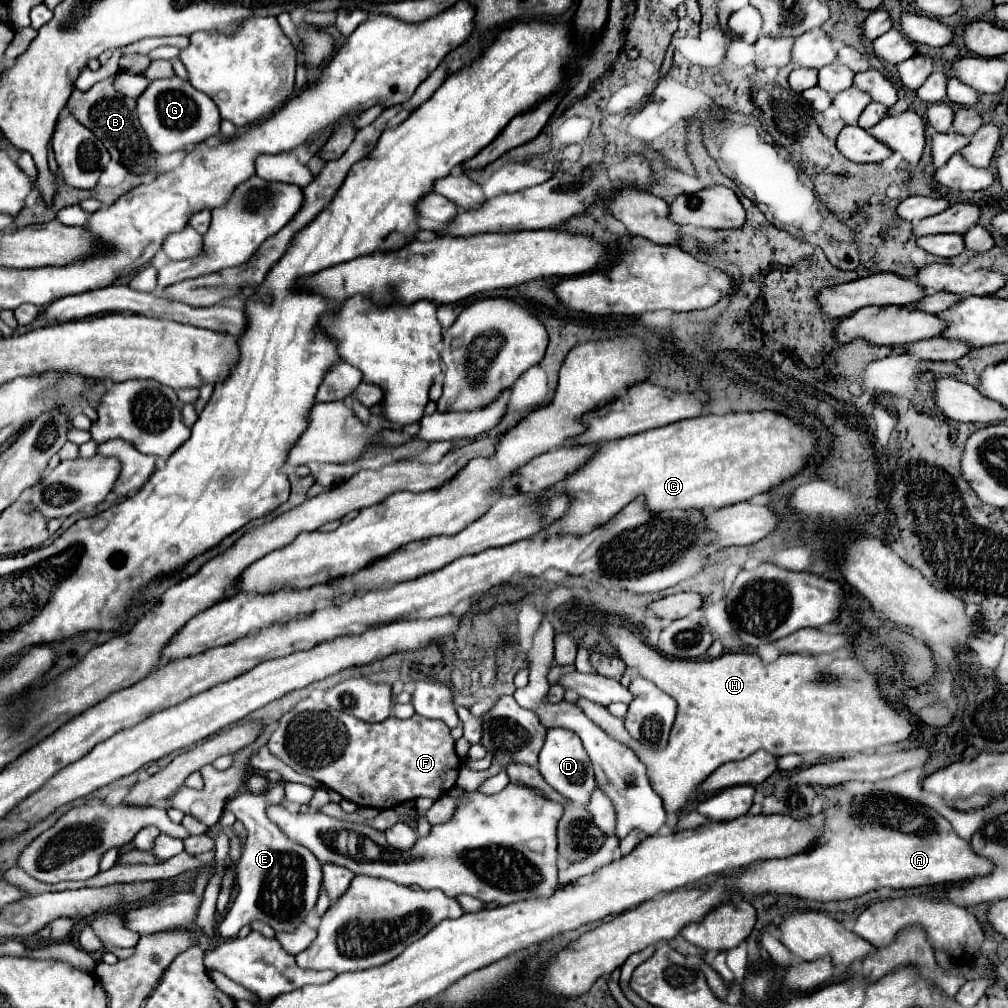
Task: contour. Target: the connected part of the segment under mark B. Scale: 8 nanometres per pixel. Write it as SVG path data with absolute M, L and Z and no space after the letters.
M119 73L95 83L89 91L75 89L67 101L67 111L87 129L95 133L95 137L107 147L113 161L125 165L129 173L133 175L159 175L159 165L155 159L155 153L151 151L151 145L147 143L147 135L139 127L137 111L135 111L135 99L123 95L115 89L115 79Z

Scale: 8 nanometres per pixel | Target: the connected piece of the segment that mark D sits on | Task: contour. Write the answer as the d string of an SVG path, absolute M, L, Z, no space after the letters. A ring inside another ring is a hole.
M549 729L547 731L545 745L543 745L541 753L539 753L537 769L543 775L543 779L555 791L559 791L563 797L571 799L573 803L585 805L589 801L591 791L595 789L595 777L593 777L591 759L585 753L585 747L583 747L581 739L573 731L567 731L567 729Z

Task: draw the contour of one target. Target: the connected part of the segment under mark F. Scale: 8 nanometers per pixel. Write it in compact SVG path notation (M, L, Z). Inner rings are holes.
M313 699L299 701L289 713L285 713L277 721L277 729L273 731L267 747L273 755L277 755L283 763L293 767L297 773L319 779L329 789L341 793L345 799L353 801L359 807L375 809L391 809L405 801L415 801L419 797L429 797L435 801L455 785L461 767L461 759L455 753L455 741L449 733L449 727L443 721L413 715L409 719L389 717L381 723L363 723L357 717L329 709L325 703L313 703Z

